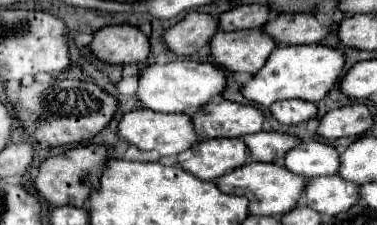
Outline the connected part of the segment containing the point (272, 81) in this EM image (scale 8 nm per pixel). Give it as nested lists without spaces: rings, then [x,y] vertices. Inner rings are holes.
[[[311,44],[311,46],[277,46],[265,66],[253,74],[253,78],[243,84],[241,94],[245,96],[247,102],[257,104],[257,106],[271,106],[277,100],[255,100],[255,98],[299,98],[307,102],[319,102],[337,82],[341,70],[345,64],[345,54],[343,50],[337,48],[327,48],[321,44]]]

